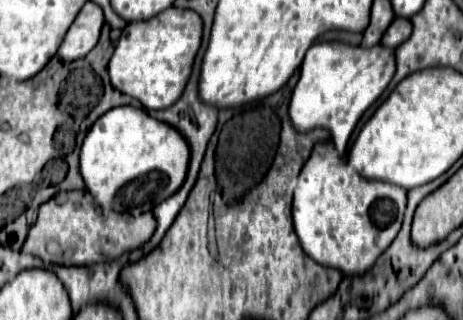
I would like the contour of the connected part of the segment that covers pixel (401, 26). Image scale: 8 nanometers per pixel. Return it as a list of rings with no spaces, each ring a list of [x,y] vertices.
[[[396,18],[396,20],[388,26],[388,30],[384,32],[384,38],[380,40],[380,44],[386,46],[386,48],[398,48],[398,46],[410,36],[410,32],[412,32],[410,20],[406,20],[406,18]]]

